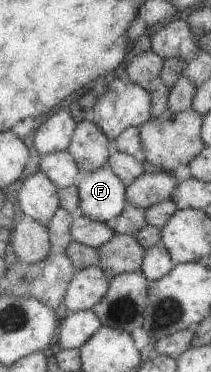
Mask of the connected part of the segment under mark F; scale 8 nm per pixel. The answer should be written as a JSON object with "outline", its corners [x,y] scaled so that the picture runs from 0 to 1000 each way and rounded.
{"outline":[[[365,325],[336,360],[313,409],[365,446],[370,473],[360,516],[374,532],[370,565],[398,586],[507,599],[550,586],[592,556],[592,500],[512,449],[498,446],[507,419],[521,414],[526,382],[488,363],[436,328]]]}

